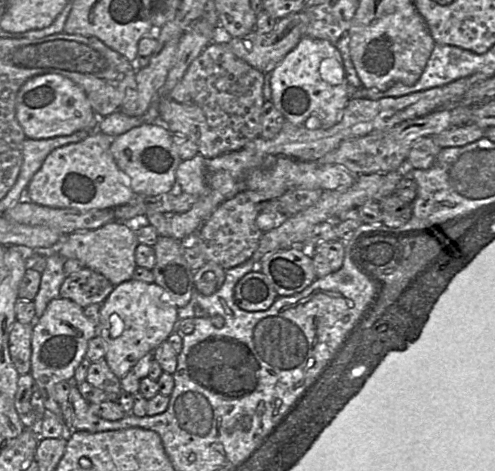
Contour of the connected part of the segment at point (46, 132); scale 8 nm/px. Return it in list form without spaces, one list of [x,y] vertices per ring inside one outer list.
[[[41,74],[27,80],[16,95],[15,114],[29,139],[71,135],[85,129],[95,116],[83,89],[58,74]]]

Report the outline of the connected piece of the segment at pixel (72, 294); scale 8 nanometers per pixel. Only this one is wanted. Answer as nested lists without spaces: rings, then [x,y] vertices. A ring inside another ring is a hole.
[[[85,267],[65,278],[60,297],[85,308],[90,304],[102,304],[114,287],[105,276]]]

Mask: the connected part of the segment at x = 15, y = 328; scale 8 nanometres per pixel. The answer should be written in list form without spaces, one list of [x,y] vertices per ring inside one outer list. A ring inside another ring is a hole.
[[[16,320],[9,333],[9,353],[19,375],[30,373],[32,355],[32,323]]]

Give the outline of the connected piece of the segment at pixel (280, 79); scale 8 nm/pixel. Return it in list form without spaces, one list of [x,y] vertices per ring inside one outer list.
[[[303,36],[270,75],[271,101],[285,120],[303,126],[310,116],[319,119],[319,128],[335,125],[351,97],[340,52],[327,40]]]

